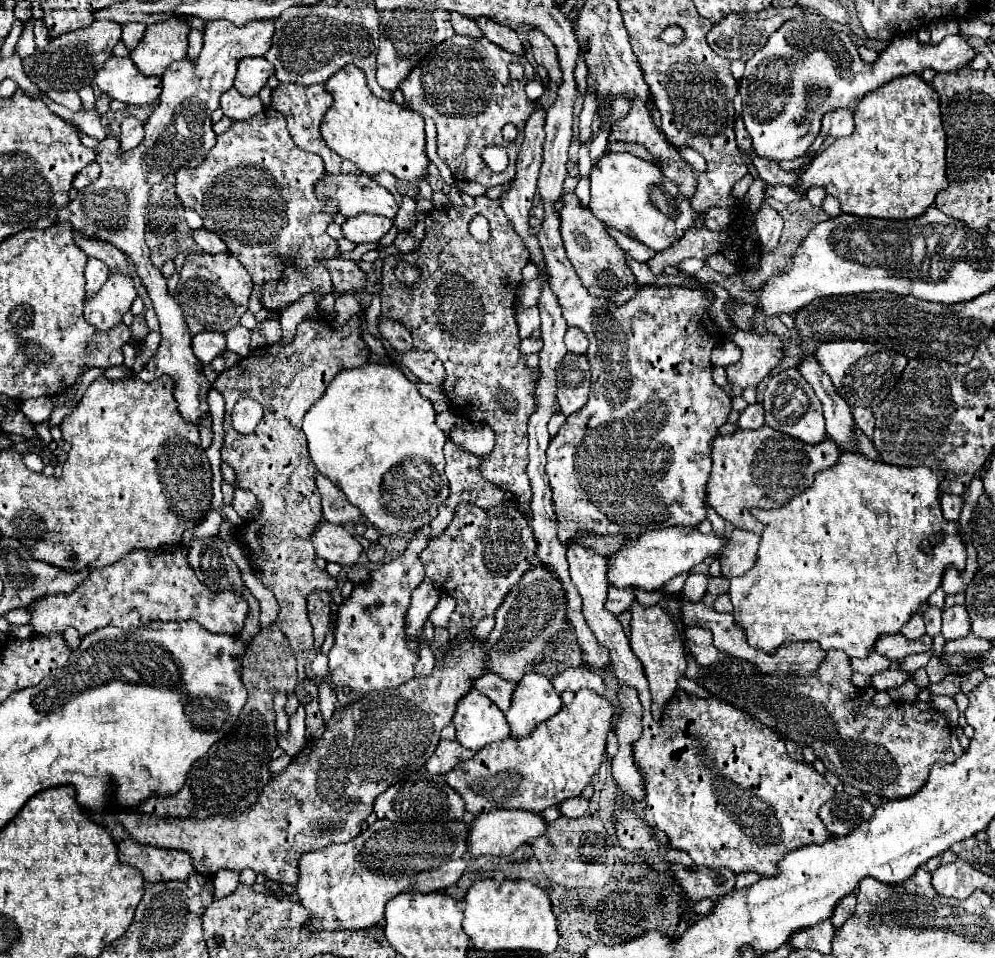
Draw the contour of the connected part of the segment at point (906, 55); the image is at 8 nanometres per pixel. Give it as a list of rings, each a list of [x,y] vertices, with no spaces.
[[[804,13],[802,17],[788,19],[782,23],[782,27],[770,35],[762,51],[758,51],[744,69],[744,75],[740,79],[740,97],[742,97],[742,119],[746,123],[746,131],[752,137],[752,149],[758,157],[770,159],[774,163],[780,161],[792,161],[796,157],[802,157],[822,127],[822,117],[830,109],[838,107],[854,107],[866,93],[872,89],[878,89],[880,85],[892,81],[894,77],[916,73],[920,75],[924,69],[932,67],[936,73],[952,73],[962,67],[966,67],[978,51],[964,41],[960,35],[950,35],[938,45],[922,45],[914,35],[908,37],[896,37],[878,57],[876,63],[866,65],[856,45],[850,41],[850,35],[846,31],[838,31],[832,27],[830,21],[820,17],[818,13]]]

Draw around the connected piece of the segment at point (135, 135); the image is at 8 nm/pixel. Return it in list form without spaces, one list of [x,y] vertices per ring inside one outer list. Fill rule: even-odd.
[[[126,117],[120,123],[120,147],[122,149],[134,149],[142,137],[144,137],[144,127],[136,117]]]

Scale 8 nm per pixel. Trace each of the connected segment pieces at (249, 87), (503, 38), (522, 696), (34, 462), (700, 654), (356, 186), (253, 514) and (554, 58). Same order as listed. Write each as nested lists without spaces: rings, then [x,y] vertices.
[[[246,57],[238,63],[234,87],[240,95],[252,97],[260,93],[260,89],[268,83],[272,75],[274,75],[274,65],[268,63],[264,57]]]
[[[486,19],[476,21],[476,25],[482,29],[484,37],[490,39],[492,43],[496,43],[498,47],[502,47],[502,49],[506,49],[510,53],[516,53],[516,55],[526,53],[524,45],[522,45],[522,41],[520,41],[520,37],[516,35],[514,29],[510,29],[506,25],[496,25],[494,21],[486,21]]]
[[[528,673],[514,689],[512,705],[506,713],[512,737],[528,737],[542,721],[554,717],[562,709],[562,699],[554,691],[550,679],[538,673]]]
[[[24,453],[23,459],[25,465],[34,472],[42,472],[44,468],[44,463],[39,455],[36,453]]]
[[[688,627],[684,635],[686,635],[688,651],[694,655],[694,659],[700,665],[714,665],[714,661],[722,661],[722,657],[730,657],[712,645],[712,633],[706,631],[704,627]]]
[[[326,175],[318,183],[318,197],[330,197],[340,203],[340,213],[354,217],[358,213],[376,213],[388,219],[396,219],[400,205],[394,195],[374,183],[368,175],[346,175],[330,177]]]
[[[236,489],[236,491],[234,491],[232,507],[236,509],[236,513],[238,513],[244,521],[254,521],[254,519],[258,519],[258,499],[254,497],[254,493],[250,493],[250,491],[246,491],[246,489]]]
[[[530,29],[528,41],[532,45],[532,55],[534,55],[536,63],[548,71],[548,77],[552,83],[562,85],[564,79],[562,79],[562,69],[558,63],[558,53],[556,53],[554,43],[540,29]]]

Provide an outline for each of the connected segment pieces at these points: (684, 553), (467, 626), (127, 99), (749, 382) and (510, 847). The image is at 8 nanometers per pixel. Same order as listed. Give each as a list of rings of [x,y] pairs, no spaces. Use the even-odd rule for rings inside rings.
[[[662,527],[640,535],[638,539],[628,539],[616,553],[608,559],[608,583],[614,587],[630,587],[644,591],[660,591],[670,579],[680,573],[688,573],[694,565],[702,563],[712,553],[720,551],[724,537],[716,533],[702,535],[698,529],[686,527]]]
[[[460,503],[452,523],[442,537],[432,539],[422,551],[426,577],[438,581],[440,589],[456,599],[456,611],[450,617],[450,637],[470,631],[482,617],[494,615],[506,593],[530,569],[536,557],[538,543],[534,541],[528,521],[512,505],[480,509],[470,503]]]
[[[110,57],[94,75],[92,85],[98,85],[108,97],[130,105],[152,105],[162,89],[160,77],[142,77],[130,57]]]
[[[748,329],[748,333],[736,331],[730,335],[730,339],[742,351],[742,359],[736,365],[726,367],[732,385],[742,389],[756,387],[774,367],[782,363],[782,339],[772,331],[766,331],[764,335],[756,333],[754,329]]]
[[[492,809],[488,813],[482,813],[474,819],[470,829],[470,843],[468,843],[468,855],[510,855],[520,845],[534,841],[536,837],[542,837],[546,833],[546,821],[540,813],[534,811],[522,811],[522,809]]]

